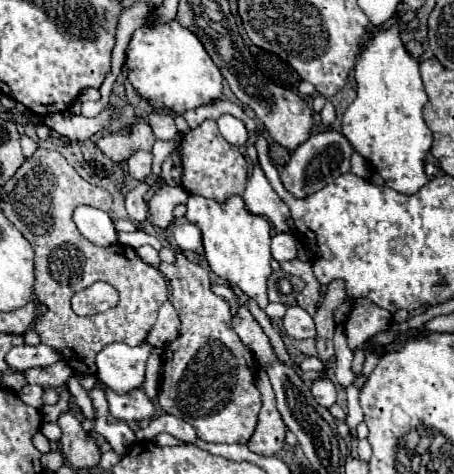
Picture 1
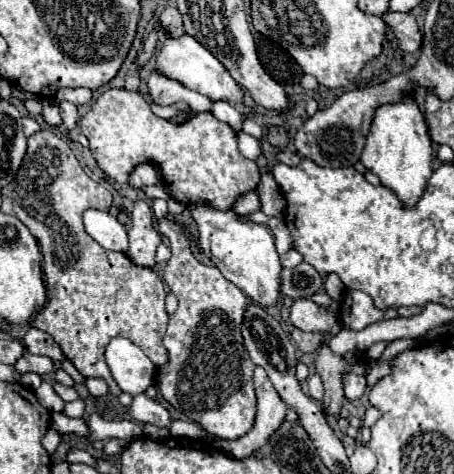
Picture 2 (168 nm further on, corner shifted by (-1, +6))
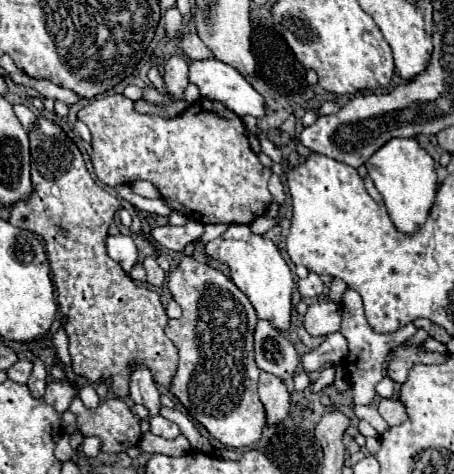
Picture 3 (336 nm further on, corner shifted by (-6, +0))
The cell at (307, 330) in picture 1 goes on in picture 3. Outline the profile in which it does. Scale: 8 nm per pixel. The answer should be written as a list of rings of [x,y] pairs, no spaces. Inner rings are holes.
[[[312,302],[304,316],[304,326],[312,336],[326,336],[340,330],[340,304],[328,302]]]

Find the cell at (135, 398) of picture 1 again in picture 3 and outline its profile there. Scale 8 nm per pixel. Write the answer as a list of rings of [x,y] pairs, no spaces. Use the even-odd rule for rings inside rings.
[[[154,416],[150,420],[150,430],[152,430],[152,434],[168,438],[168,440],[174,440],[174,438],[180,436],[180,428],[174,422],[170,422],[170,420],[162,418],[162,416]]]

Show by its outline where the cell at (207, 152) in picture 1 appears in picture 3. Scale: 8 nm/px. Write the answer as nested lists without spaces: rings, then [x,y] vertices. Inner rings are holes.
[[[122,94],[104,96],[88,104],[88,114],[84,120],[92,132],[92,164],[96,176],[108,184],[132,184],[136,180],[148,180],[158,190],[162,200],[172,206],[172,210],[184,214],[188,220],[204,224],[252,224],[258,216],[266,212],[272,202],[268,192],[270,168],[262,166],[248,144],[246,126],[240,116],[224,108],[224,104],[208,98],[200,98],[190,104],[180,116],[164,120],[162,116],[138,114],[134,102]]]

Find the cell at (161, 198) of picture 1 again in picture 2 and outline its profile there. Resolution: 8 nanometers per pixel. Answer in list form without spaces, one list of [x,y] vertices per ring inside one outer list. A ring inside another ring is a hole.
[[[155,200],[153,212],[157,228],[167,236],[173,254],[165,266],[163,280],[179,300],[179,308],[169,318],[167,334],[163,338],[169,362],[157,372],[157,388],[173,408],[203,426],[211,436],[237,440],[253,428],[257,404],[251,380],[255,364],[251,362],[241,338],[241,320],[247,296],[215,266],[205,266],[195,260],[181,226],[165,218],[165,200]]]

